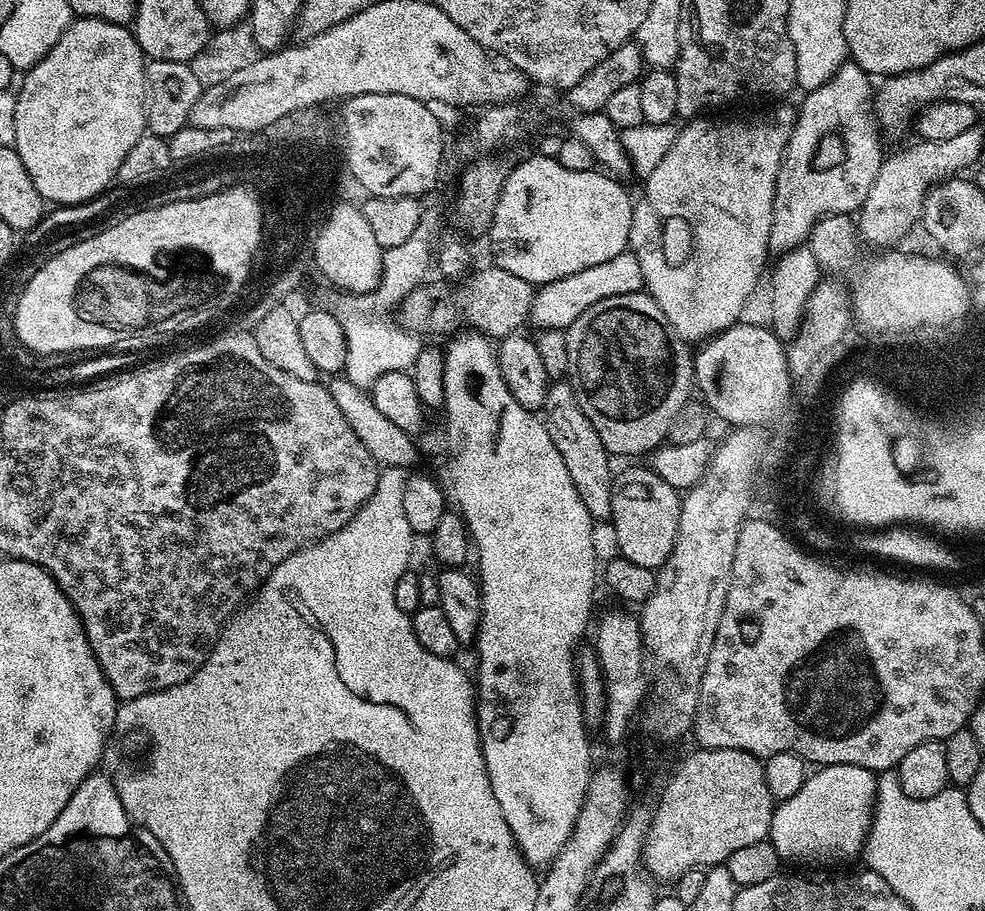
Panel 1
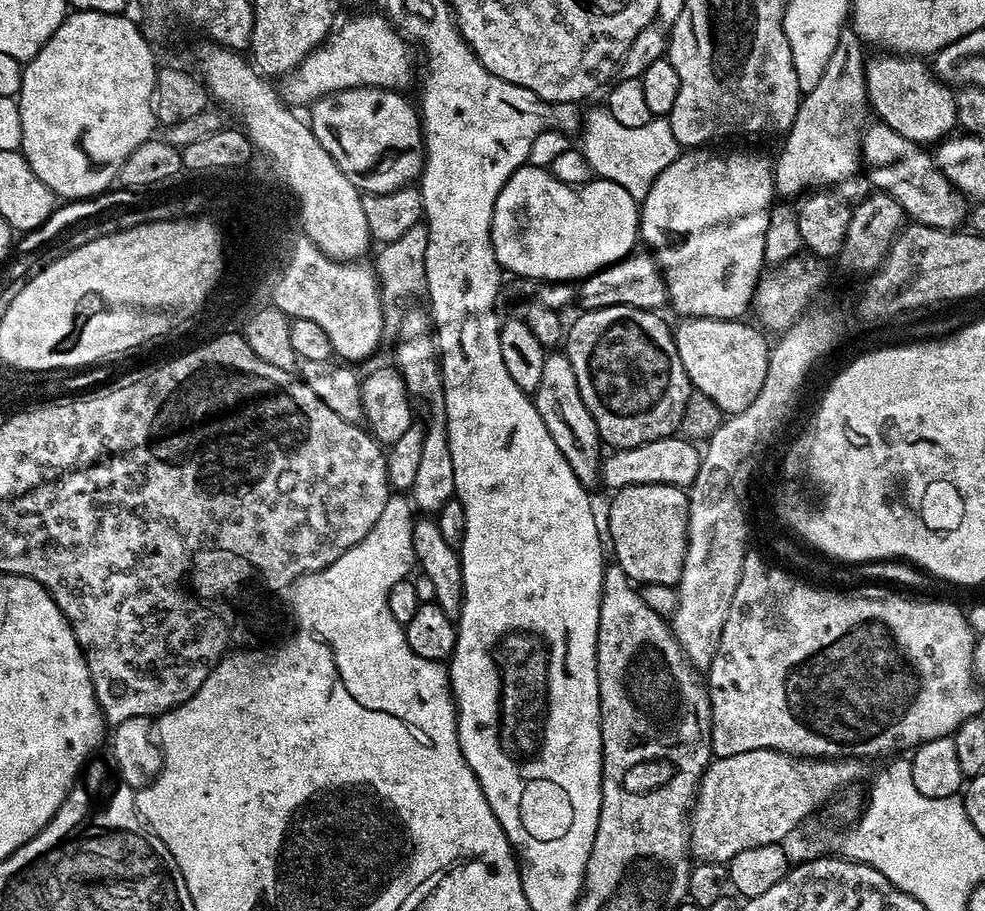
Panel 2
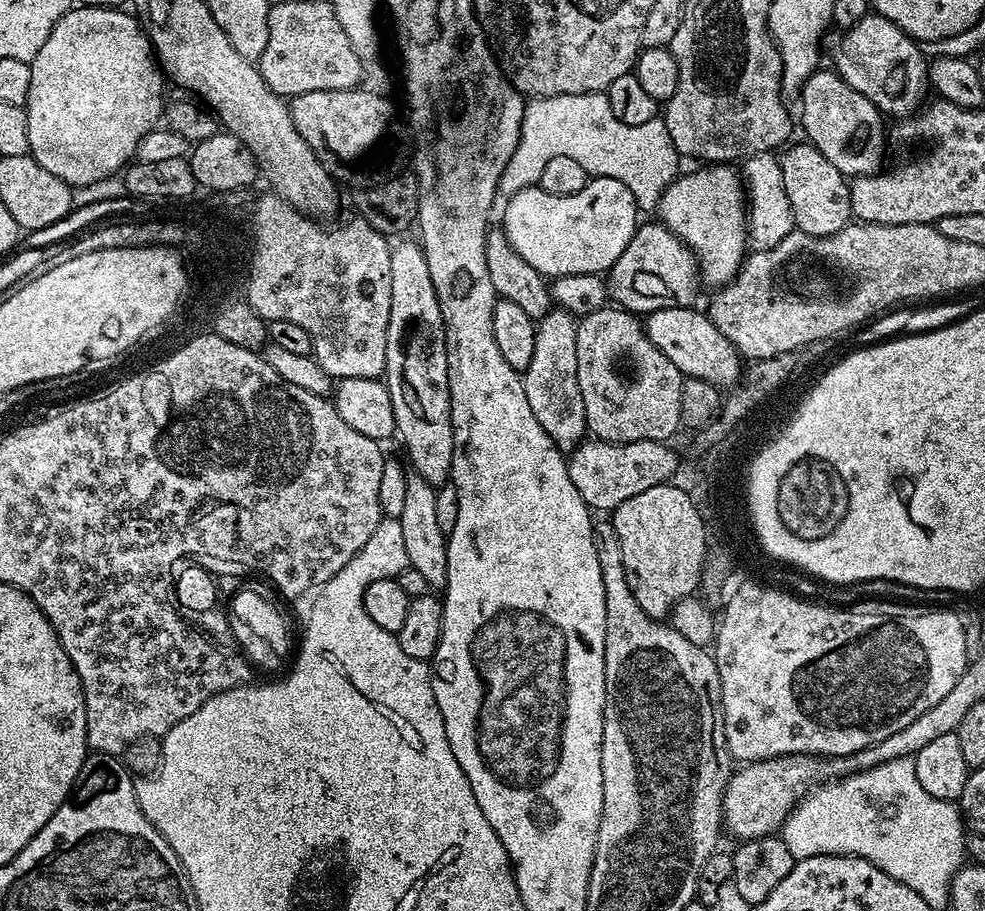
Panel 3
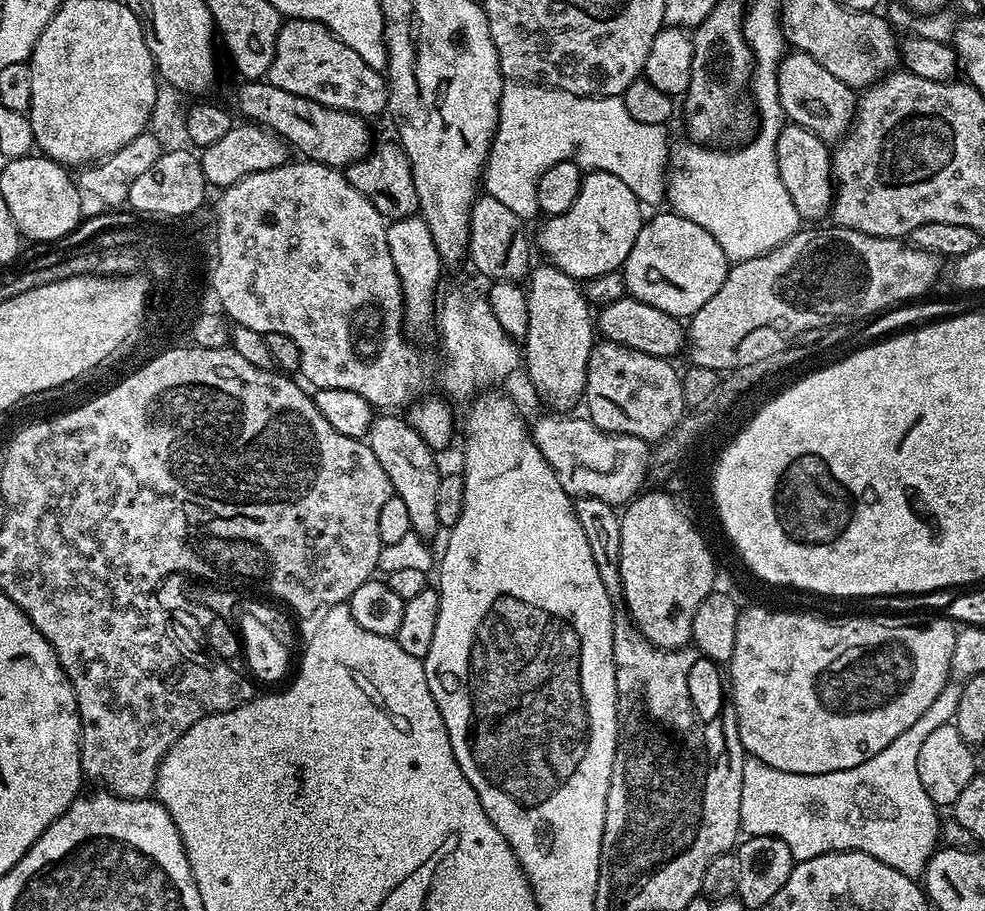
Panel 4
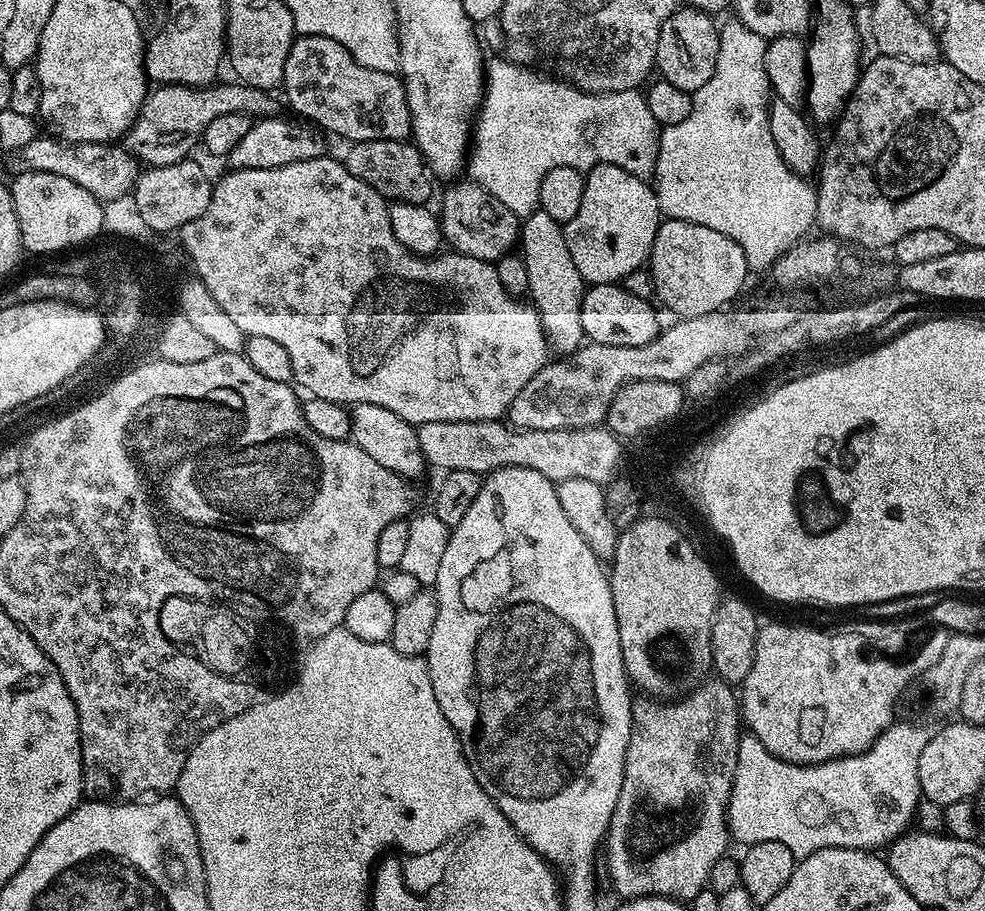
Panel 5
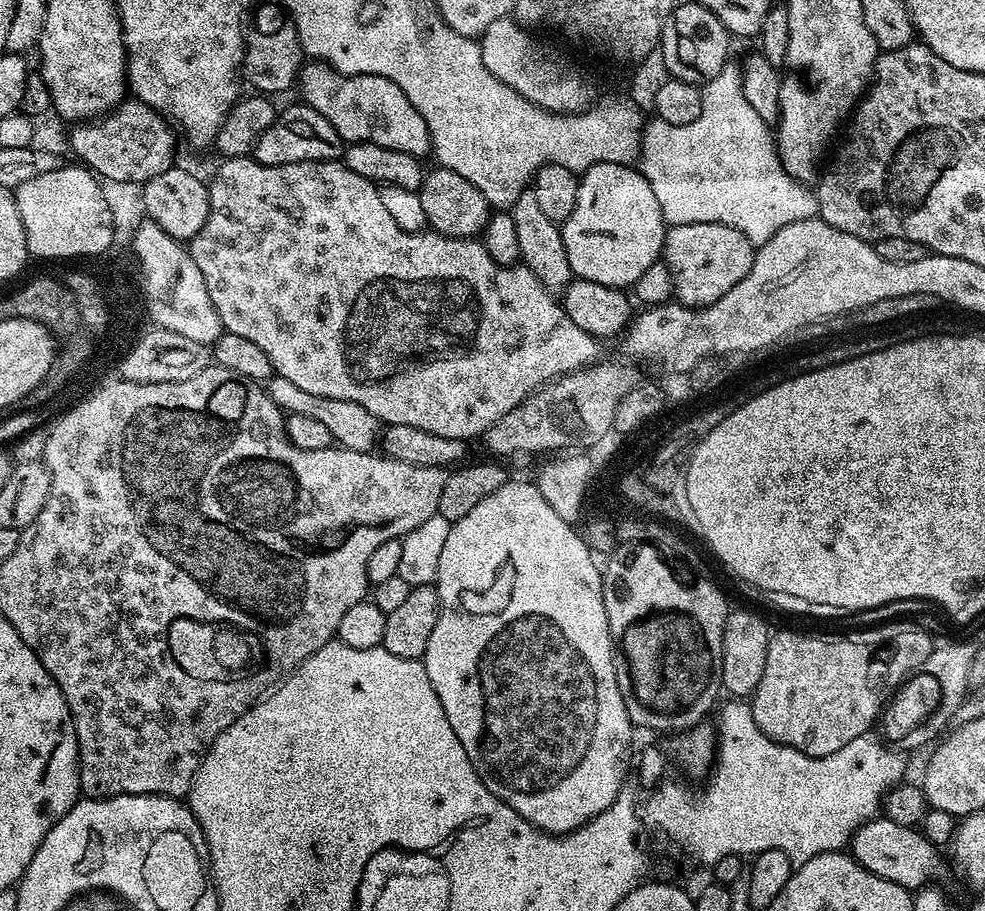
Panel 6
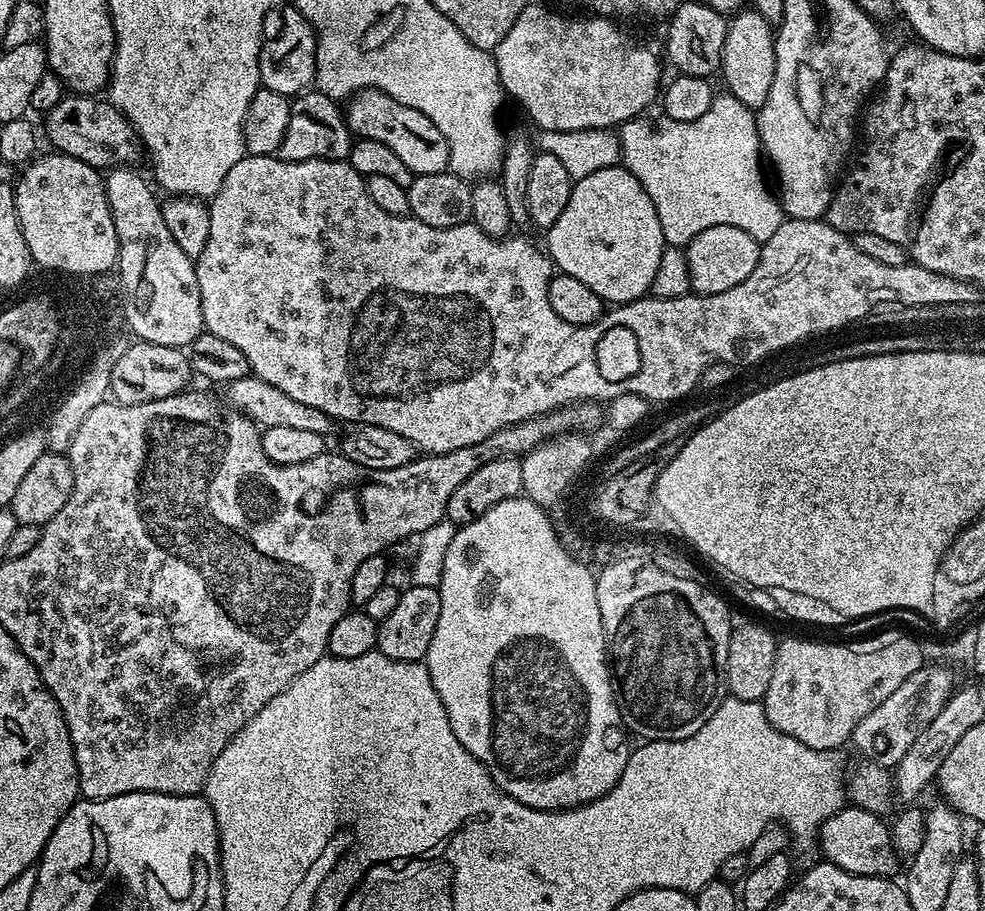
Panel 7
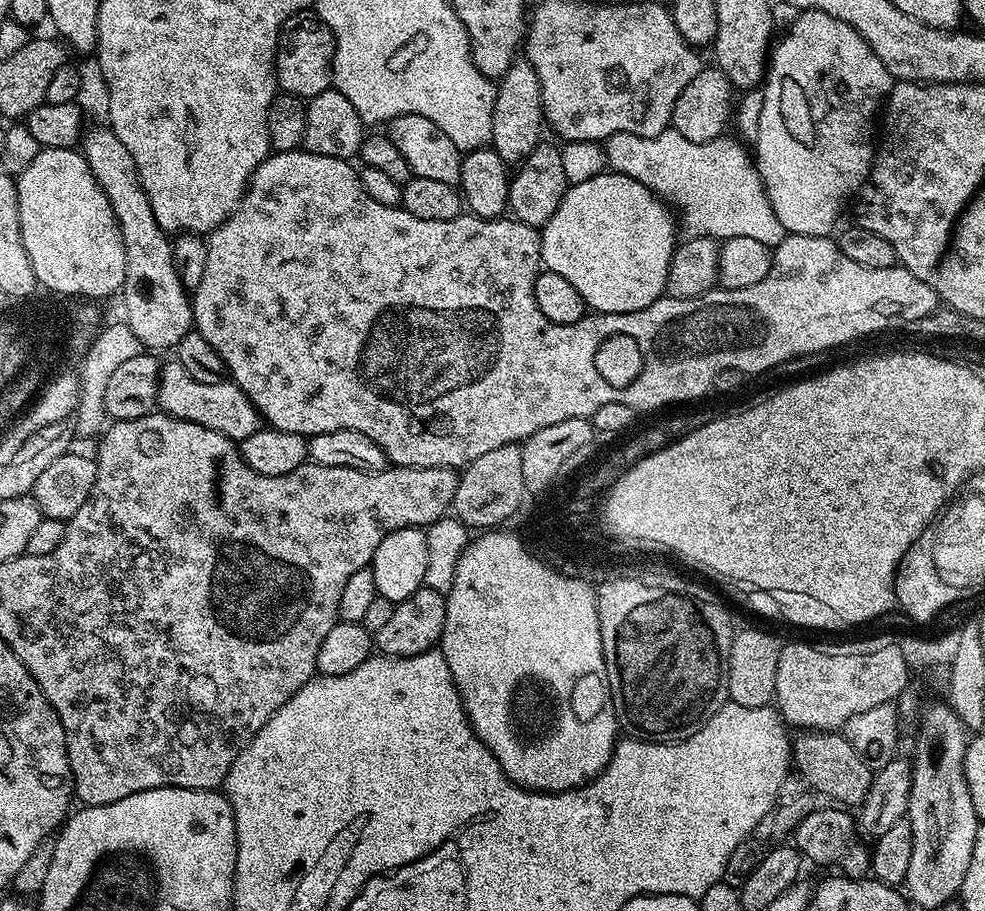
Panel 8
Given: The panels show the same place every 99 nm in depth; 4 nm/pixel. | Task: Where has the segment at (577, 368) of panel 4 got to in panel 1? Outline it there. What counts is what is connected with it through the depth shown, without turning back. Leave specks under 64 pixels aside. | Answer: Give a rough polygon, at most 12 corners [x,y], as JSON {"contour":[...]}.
{"contour":[[567,379],[542,412],[582,506],[611,521],[613,461]]}

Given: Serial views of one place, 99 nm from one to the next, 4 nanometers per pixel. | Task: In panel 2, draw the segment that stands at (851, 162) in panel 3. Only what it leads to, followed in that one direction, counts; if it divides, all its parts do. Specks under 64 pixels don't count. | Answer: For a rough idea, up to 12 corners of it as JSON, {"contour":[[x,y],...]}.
{"contour":[[898,130],[860,137],[872,188],[909,221],[959,229],[965,197]]}

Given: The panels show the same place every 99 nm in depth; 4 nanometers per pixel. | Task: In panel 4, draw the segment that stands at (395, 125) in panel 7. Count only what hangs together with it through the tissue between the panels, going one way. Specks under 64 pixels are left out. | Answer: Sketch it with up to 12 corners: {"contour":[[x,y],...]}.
{"contour":[[285,19],[267,83],[385,115],[388,82],[326,26]]}

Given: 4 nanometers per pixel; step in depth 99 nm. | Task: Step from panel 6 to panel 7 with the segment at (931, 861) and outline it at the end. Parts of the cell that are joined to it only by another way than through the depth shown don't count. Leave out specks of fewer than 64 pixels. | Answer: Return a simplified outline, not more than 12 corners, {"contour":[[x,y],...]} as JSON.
{"contour":[[839,808],[818,833],[823,859],[850,874],[893,875],[889,825]]}

